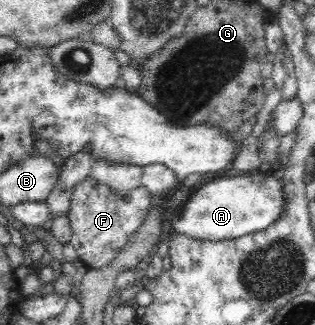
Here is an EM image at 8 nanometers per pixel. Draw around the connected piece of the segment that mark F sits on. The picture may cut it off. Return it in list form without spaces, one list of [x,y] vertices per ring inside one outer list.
[[[87,176],[75,187],[71,197],[67,218],[71,226],[70,244],[74,247],[77,259],[89,269],[101,269],[112,259],[146,220],[152,195],[144,185],[127,192],[126,196],[117,196],[111,188],[99,184]]]

